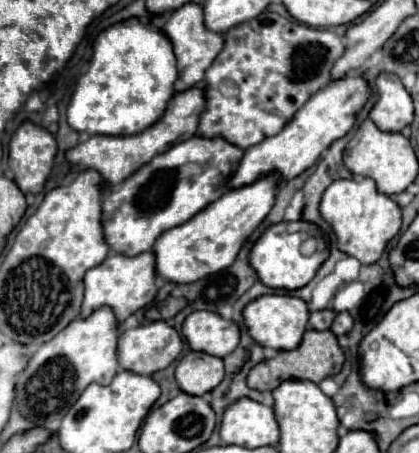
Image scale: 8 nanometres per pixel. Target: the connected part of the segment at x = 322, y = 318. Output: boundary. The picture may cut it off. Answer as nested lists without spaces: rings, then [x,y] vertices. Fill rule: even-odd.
[[[333,310],[313,312],[311,318],[309,318],[309,328],[313,328],[313,330],[329,330],[333,320],[335,320],[335,312]]]

